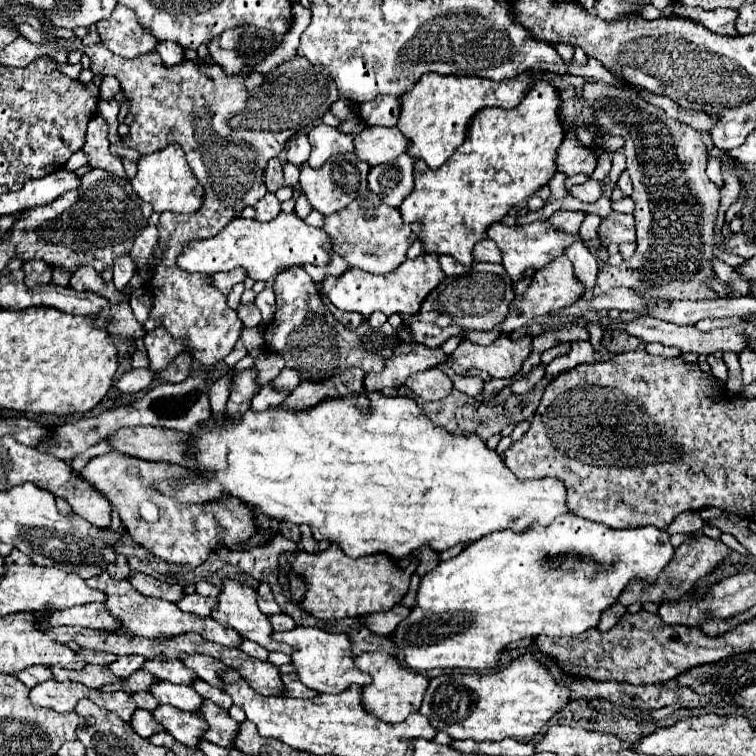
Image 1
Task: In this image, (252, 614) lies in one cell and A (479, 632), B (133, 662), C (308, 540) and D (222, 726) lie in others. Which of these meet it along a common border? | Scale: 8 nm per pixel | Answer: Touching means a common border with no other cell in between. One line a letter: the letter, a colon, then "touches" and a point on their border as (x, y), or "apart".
A: apart
B: apart
C: apart
D: apart

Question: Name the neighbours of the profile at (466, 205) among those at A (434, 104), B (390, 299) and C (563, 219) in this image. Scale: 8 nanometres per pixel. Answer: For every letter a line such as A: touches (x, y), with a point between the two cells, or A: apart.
A: touches (464, 138)
B: touches (431, 252)
C: apart

